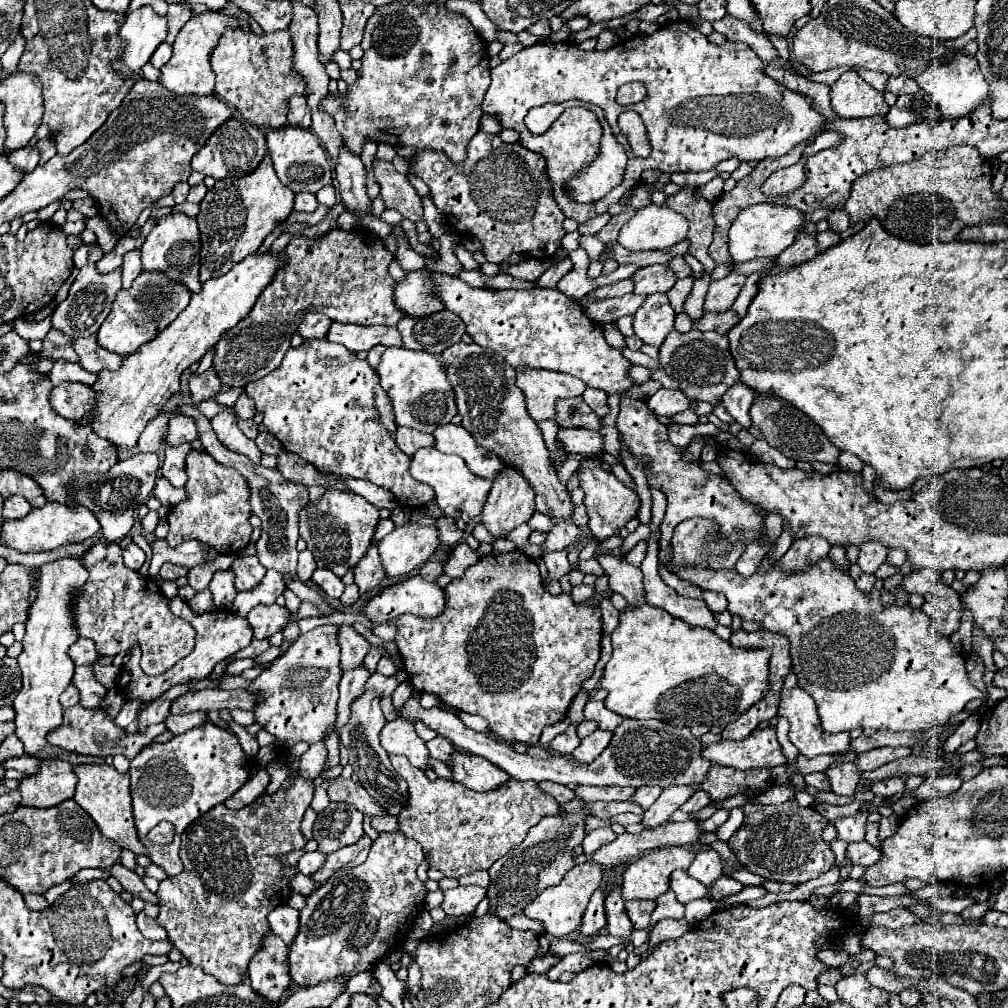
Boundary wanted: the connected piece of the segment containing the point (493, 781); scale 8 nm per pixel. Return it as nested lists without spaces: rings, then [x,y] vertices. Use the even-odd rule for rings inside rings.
[[[460,753],[460,757],[456,757],[456,769],[450,769],[450,771],[458,783],[480,793],[494,791],[510,779],[508,773],[504,773],[488,759],[466,755],[466,753]]]

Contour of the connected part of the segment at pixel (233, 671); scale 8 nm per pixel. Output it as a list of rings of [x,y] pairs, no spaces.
[[[236,659],[228,669],[226,675],[240,675],[244,669],[250,669],[254,665],[254,659]]]

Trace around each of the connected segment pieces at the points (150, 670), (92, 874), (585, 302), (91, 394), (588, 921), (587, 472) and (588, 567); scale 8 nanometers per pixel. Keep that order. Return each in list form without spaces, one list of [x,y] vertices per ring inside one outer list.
[[[98,541],[94,547],[82,555],[82,565],[90,573],[84,589],[76,595],[74,605],[72,605],[72,617],[74,625],[78,629],[80,637],[88,637],[96,643],[96,651],[100,655],[118,655],[120,651],[128,651],[134,643],[140,645],[142,651],[140,666],[141,669],[150,676],[160,675],[168,671],[176,661],[186,657],[194,649],[194,629],[188,625],[184,619],[178,619],[168,605],[168,599],[164,593],[158,591],[156,581],[152,577],[140,575],[138,571],[132,571],[124,565],[122,561],[122,551],[118,543],[108,543],[108,541]]]
[[[86,868],[79,871],[71,880],[74,881],[75,884],[84,884],[91,880],[106,880],[109,876],[110,874],[107,871],[96,868]]]
[[[628,293],[624,297],[614,297],[614,299],[594,299],[586,295],[580,299],[580,305],[582,305],[582,311],[592,321],[604,325],[604,323],[614,323],[624,315],[636,313],[642,301],[644,301],[644,295],[636,295],[636,293]]]
[[[62,383],[52,389],[52,407],[62,417],[84,421],[96,407],[96,391],[82,383]]]
[[[598,889],[598,893],[592,895],[588,909],[582,915],[580,925],[580,937],[594,937],[598,931],[606,927],[606,913],[604,913],[604,893]]]
[[[588,459],[578,467],[580,473],[580,489],[586,493],[584,497],[584,505],[588,509],[590,515],[590,529],[592,535],[598,541],[610,539],[618,533],[618,529],[626,527],[626,523],[634,517],[638,517],[638,509],[640,509],[640,499],[636,495],[636,491],[624,487],[612,473],[602,471],[600,459]]]
[[[596,557],[590,559],[590,561],[580,561],[580,571],[582,571],[582,573],[592,573],[592,575],[596,575],[596,577],[602,577],[602,575],[604,575],[604,569],[602,569],[600,563],[596,561]]]

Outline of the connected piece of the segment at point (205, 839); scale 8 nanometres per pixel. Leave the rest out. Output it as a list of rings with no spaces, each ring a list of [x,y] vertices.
[[[296,777],[296,779],[292,779],[292,781],[284,781],[282,787],[280,787],[276,793],[272,793],[272,795],[262,795],[262,797],[258,797],[258,801],[254,801],[254,803],[250,803],[250,805],[238,809],[238,811],[232,811],[232,809],[228,809],[228,807],[224,807],[224,805],[218,805],[216,809],[210,809],[208,813],[204,813],[202,817],[198,817],[196,821],[192,821],[192,823],[184,829],[184,833],[182,833],[180,859],[182,859],[182,863],[184,863],[184,871],[182,871],[180,875],[176,875],[176,877],[170,877],[170,879],[160,881],[160,889],[158,889],[158,893],[160,893],[160,915],[158,915],[156,921],[158,921],[158,925],[162,925],[162,927],[168,931],[168,941],[170,941],[176,949],[178,949],[178,943],[180,943],[180,941],[188,939],[188,953],[184,953],[182,949],[180,949],[180,953],[190,961],[190,965],[200,967],[200,969],[206,971],[208,975],[214,975],[214,977],[216,977],[220,983],[224,983],[224,985],[242,983],[242,975],[248,971],[250,959],[252,959],[252,957],[256,955],[256,951],[260,949],[260,941],[262,941],[264,933],[270,931],[266,915],[268,915],[272,909],[276,909],[278,905],[284,905],[284,903],[288,901],[288,895],[290,895],[290,877],[296,875],[298,869],[296,869],[296,867],[284,867],[284,865],[278,861],[278,857],[288,855],[290,851],[302,849],[302,847],[306,845],[306,839],[304,839],[304,835],[300,833],[300,823],[302,823],[302,819],[304,819],[304,813],[306,813],[310,801],[312,801],[312,795],[314,795],[314,781],[312,781],[312,779],[304,779],[304,777]]]

